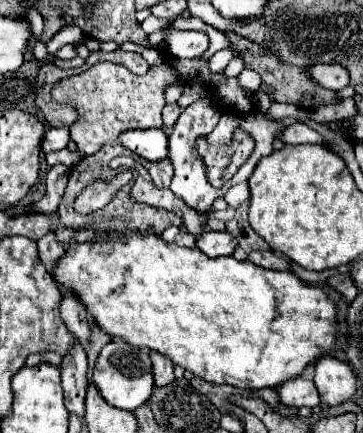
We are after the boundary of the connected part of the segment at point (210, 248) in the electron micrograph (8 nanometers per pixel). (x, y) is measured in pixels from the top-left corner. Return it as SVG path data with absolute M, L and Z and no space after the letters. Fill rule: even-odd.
M204 231L198 235L196 247L208 257L224 257L234 253L236 239L228 231Z

